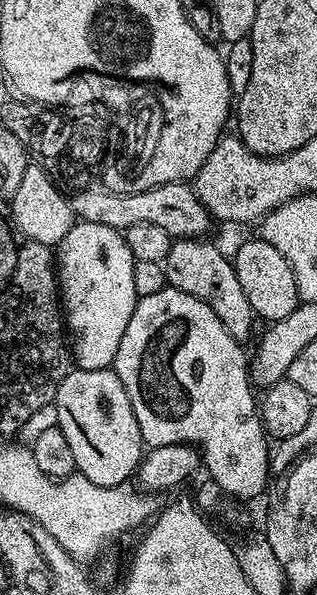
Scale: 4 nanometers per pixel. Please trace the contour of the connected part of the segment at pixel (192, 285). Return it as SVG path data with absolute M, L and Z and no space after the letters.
M206 237L177 238L172 241L169 252L162 262L168 287L189 292L189 296L197 296L201 304L209 304L209 308L213 308L214 314L217 315L217 320L225 324L229 336L233 336L241 344L246 343L251 329L257 325L255 313L245 297L245 291L237 281L237 272L232 259L228 255L226 258L213 243L207 241Z

